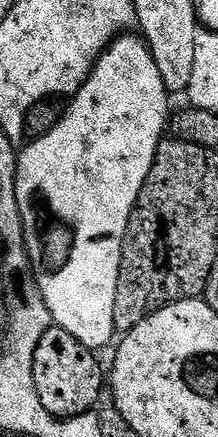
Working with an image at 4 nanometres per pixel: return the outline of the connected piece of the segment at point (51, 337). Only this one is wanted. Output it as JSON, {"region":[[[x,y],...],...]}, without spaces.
{"region":[[[52,326],[41,338],[41,342],[35,351],[33,370],[35,371],[35,385],[39,391],[39,397],[45,406],[45,410],[49,410],[49,414],[60,418],[90,413],[94,409],[91,407],[99,400],[99,391],[105,388],[105,368],[103,372],[98,358],[89,349],[81,349],[72,360],[67,356],[58,356],[51,349],[77,347],[79,340],[75,336],[78,335],[72,329]]]}

